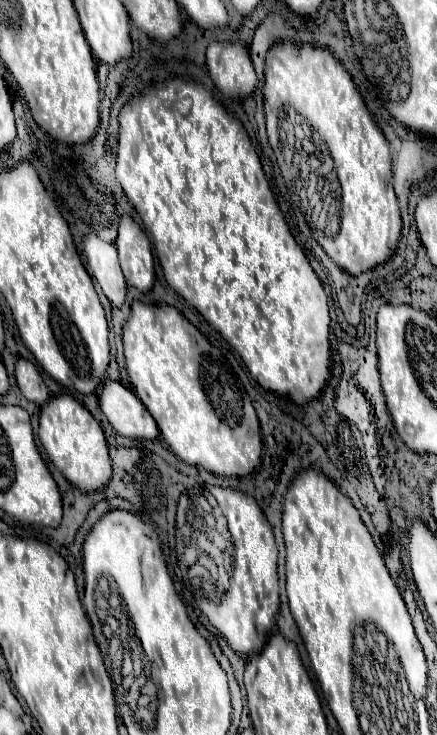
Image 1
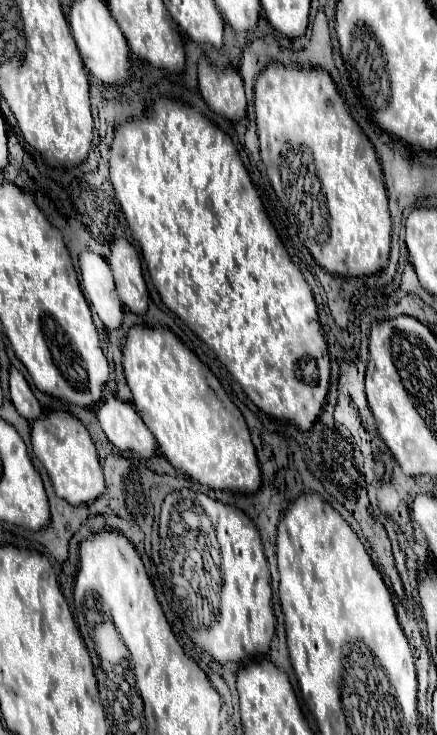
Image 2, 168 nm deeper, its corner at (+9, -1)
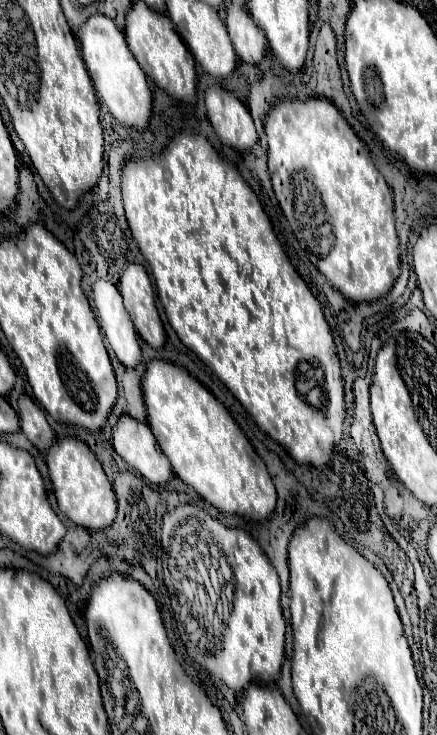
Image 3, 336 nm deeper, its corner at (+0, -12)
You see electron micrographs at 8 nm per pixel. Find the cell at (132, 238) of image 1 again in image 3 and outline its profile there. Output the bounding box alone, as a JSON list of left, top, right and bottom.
[119,264,165,350]

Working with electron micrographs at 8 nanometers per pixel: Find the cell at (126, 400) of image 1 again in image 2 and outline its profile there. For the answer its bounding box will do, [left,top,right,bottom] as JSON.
[96,397,156,457]

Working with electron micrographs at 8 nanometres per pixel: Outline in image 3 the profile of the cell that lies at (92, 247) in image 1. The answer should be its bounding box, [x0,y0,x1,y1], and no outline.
[93,278,141,368]

